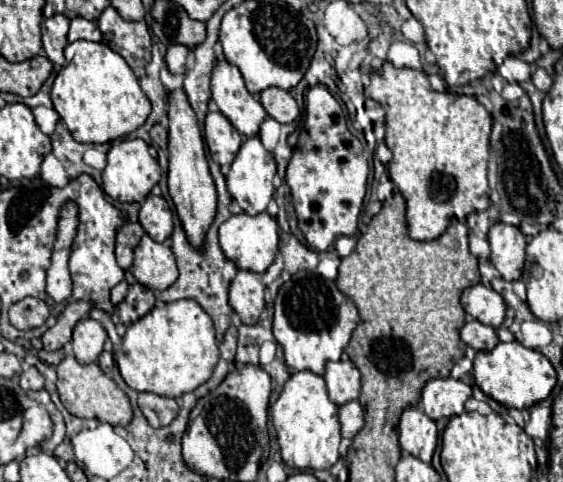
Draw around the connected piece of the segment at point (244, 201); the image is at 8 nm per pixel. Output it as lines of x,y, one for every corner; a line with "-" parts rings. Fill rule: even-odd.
257,136
247,138
241,144
235,160
231,162
231,170
227,174
227,190
239,202
243,212
249,212
253,216
257,212
263,212
267,208
269,200
273,198
273,192
275,192
273,176
275,176
275,172
277,172
277,164
275,164
273,154
263,148
263,144

